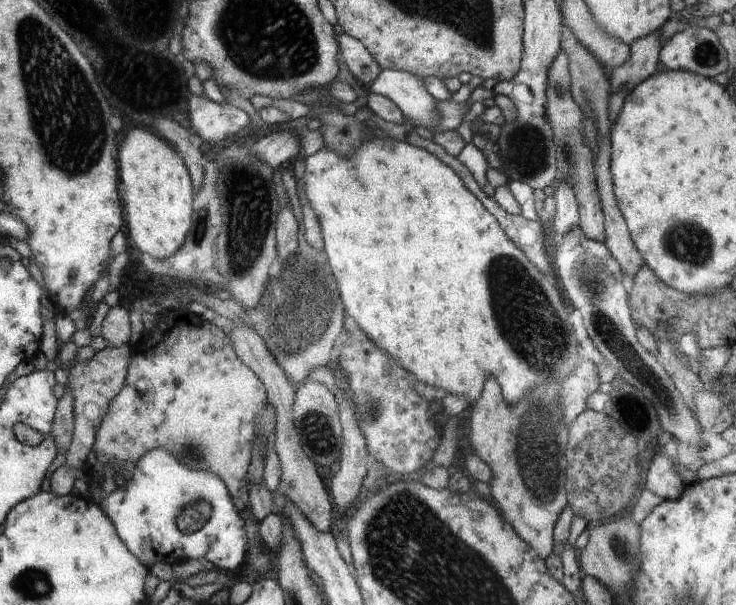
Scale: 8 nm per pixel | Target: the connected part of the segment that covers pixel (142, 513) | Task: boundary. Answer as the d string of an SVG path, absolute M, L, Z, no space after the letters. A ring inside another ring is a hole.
M154 448L148 454L144 454L135 464L135 474L130 480L126 479L126 484L122 488L117 487L112 494L103 494L103 500L100 502L101 509L106 516L114 524L114 528L122 542L128 547L128 550L142 564L149 569L156 562L168 562L172 565L180 560L194 558L196 560L208 560L212 562L215 568L221 571L231 571L237 569L248 557L248 540L245 521L240 516L238 510L234 508L234 502L230 498L230 492L226 488L226 484L222 482L222 478L218 474L214 474L212 470L202 472L194 470L186 464L182 464L177 456L170 454L164 448ZM200 500L209 501L212 507L212 515L203 526L202 530L197 530L192 534L182 534L176 526L176 518L178 514L188 506L188 504L196 504Z

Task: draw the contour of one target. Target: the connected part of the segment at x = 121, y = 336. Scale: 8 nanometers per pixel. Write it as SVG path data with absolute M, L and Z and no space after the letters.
M122 304L107 312L100 334L110 348L120 348L124 344L131 345L133 343L129 312L124 309Z

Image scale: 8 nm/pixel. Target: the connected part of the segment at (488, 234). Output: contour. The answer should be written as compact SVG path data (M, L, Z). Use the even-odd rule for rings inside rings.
M373 136L370 140L362 142L358 150L350 158L340 158L333 150L320 149L304 159L304 190L314 210L324 240L324 256L332 271L332 276L339 284L338 290L344 312L352 317L358 328L366 334L380 350L384 350L390 358L394 358L400 368L404 368L416 378L416 382L443 389L446 394L464 396L470 405L478 402L482 396L482 389L486 378L498 380L502 396L508 404L516 404L518 398L528 394L528 388L534 388L540 382L556 380L562 384L570 372L581 361L578 354L578 338L576 338L572 324L568 322L569 306L565 297L555 285L542 274L526 254L506 236L498 221L482 206L482 202L462 184L462 179L450 166L438 160L438 157L428 150L410 146L406 142L389 138Z

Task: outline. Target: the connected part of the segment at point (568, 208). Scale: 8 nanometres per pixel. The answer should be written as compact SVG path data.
M555 183L554 202L556 202L556 215L553 216L548 224L554 226L556 238L562 240L572 228L579 224L578 202L570 186Z

